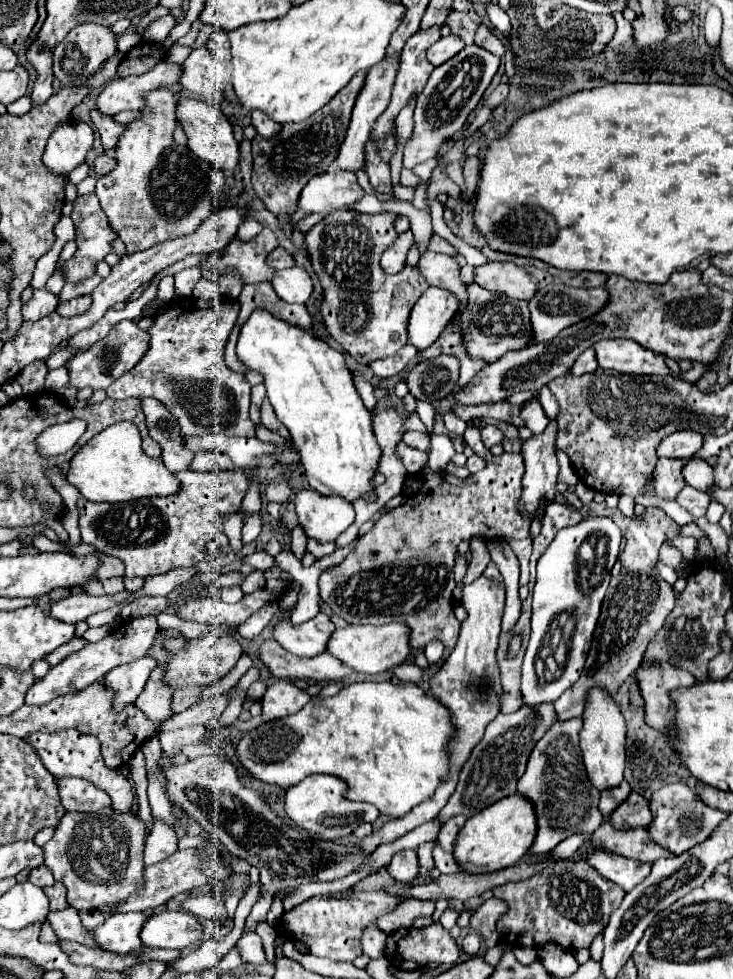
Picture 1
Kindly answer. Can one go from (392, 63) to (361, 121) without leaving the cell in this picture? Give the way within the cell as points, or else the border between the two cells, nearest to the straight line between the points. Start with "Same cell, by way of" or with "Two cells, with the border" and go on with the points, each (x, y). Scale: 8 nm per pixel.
Same cell, by way of (381, 84), (364, 105)

